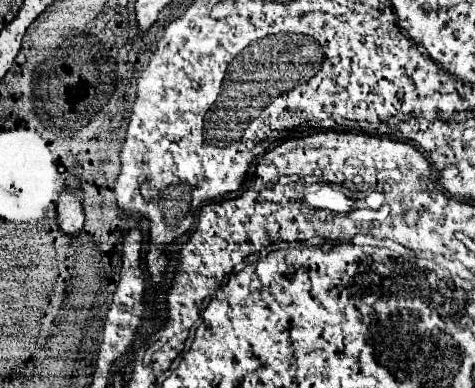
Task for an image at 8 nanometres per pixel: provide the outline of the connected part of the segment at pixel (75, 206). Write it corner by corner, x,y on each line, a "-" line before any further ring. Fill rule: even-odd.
67,191
61,195
57,213
59,213
57,221
61,229
67,235
79,235
83,225
83,207
81,207
81,199
73,191

